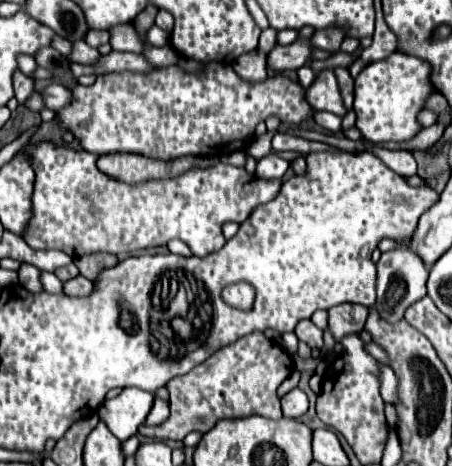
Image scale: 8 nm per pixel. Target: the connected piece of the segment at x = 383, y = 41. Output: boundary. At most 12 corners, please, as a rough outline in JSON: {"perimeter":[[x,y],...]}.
{"perimeter":[[376,19],[374,41],[362,51],[366,63],[398,49],[398,37],[384,19]]}

